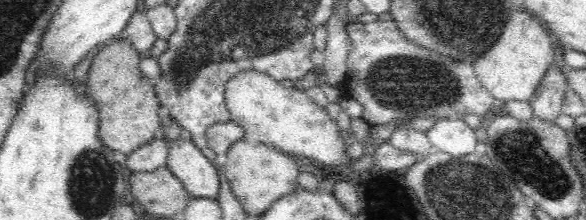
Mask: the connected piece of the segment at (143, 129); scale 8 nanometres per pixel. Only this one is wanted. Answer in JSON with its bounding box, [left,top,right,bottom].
[85,39,160,156]

